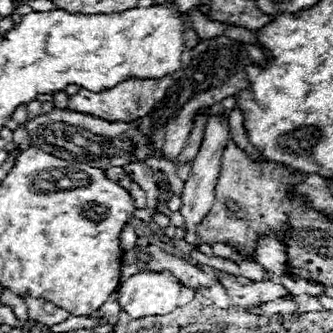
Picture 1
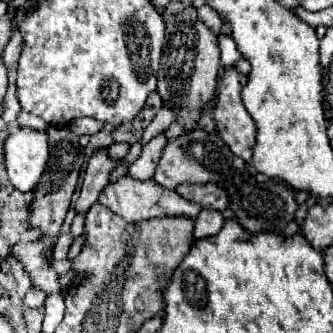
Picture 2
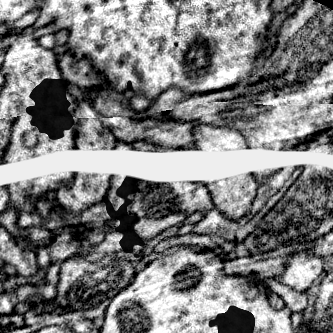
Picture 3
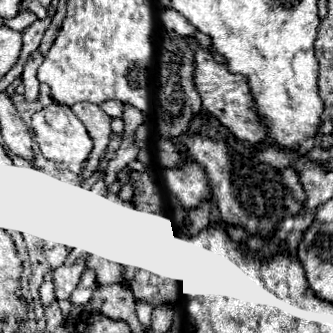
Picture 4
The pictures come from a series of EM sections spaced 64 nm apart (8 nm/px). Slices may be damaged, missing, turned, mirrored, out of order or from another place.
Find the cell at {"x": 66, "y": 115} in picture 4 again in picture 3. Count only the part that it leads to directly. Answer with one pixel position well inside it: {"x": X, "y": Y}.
{"x": 302, "y": 266}

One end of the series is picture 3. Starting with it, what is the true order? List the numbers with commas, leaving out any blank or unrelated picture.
3, 2, 1, 4

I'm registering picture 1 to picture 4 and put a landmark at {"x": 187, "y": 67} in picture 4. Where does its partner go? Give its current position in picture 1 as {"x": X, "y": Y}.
{"x": 86, "y": 124}

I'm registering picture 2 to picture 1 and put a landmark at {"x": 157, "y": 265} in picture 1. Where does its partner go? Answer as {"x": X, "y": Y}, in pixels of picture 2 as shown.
{"x": 62, "y": 165}

